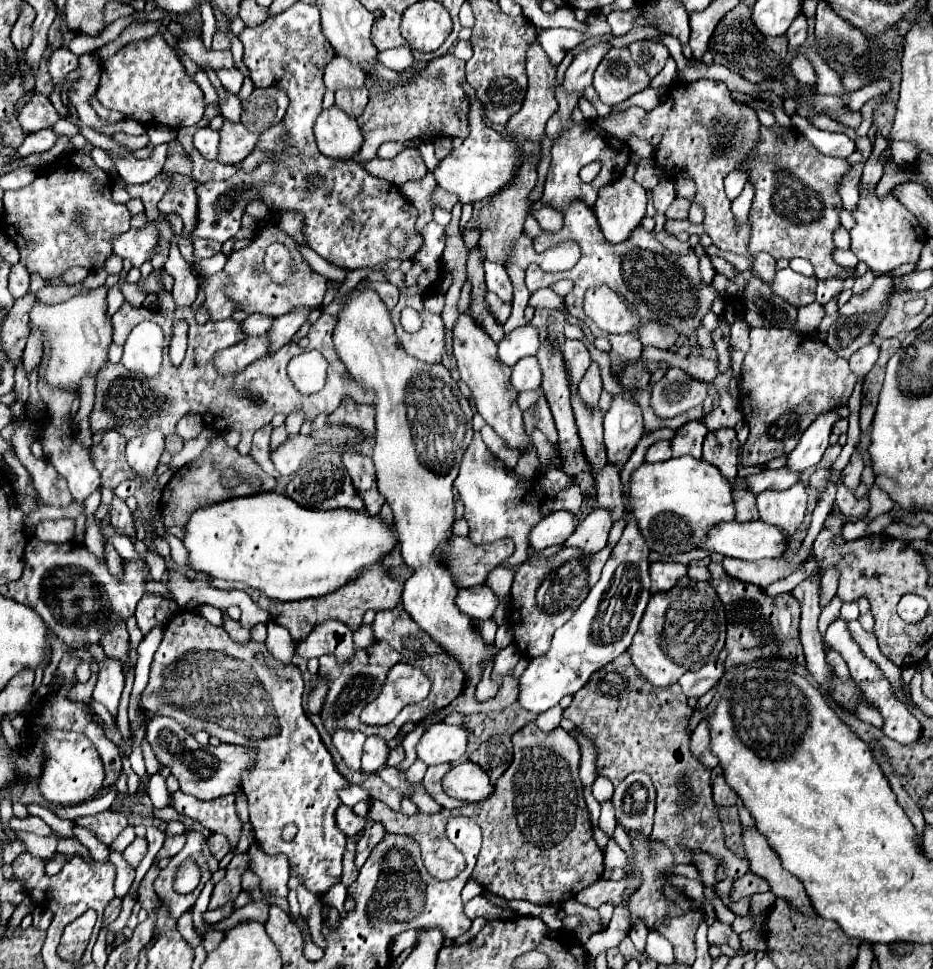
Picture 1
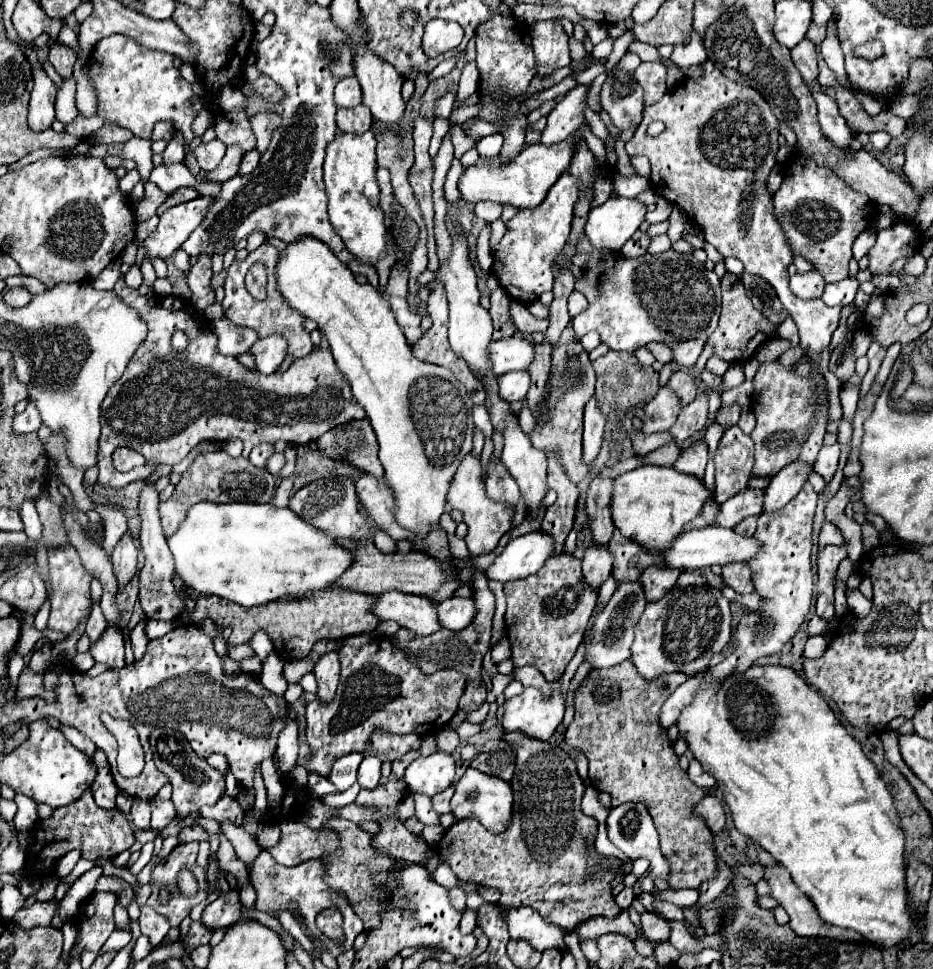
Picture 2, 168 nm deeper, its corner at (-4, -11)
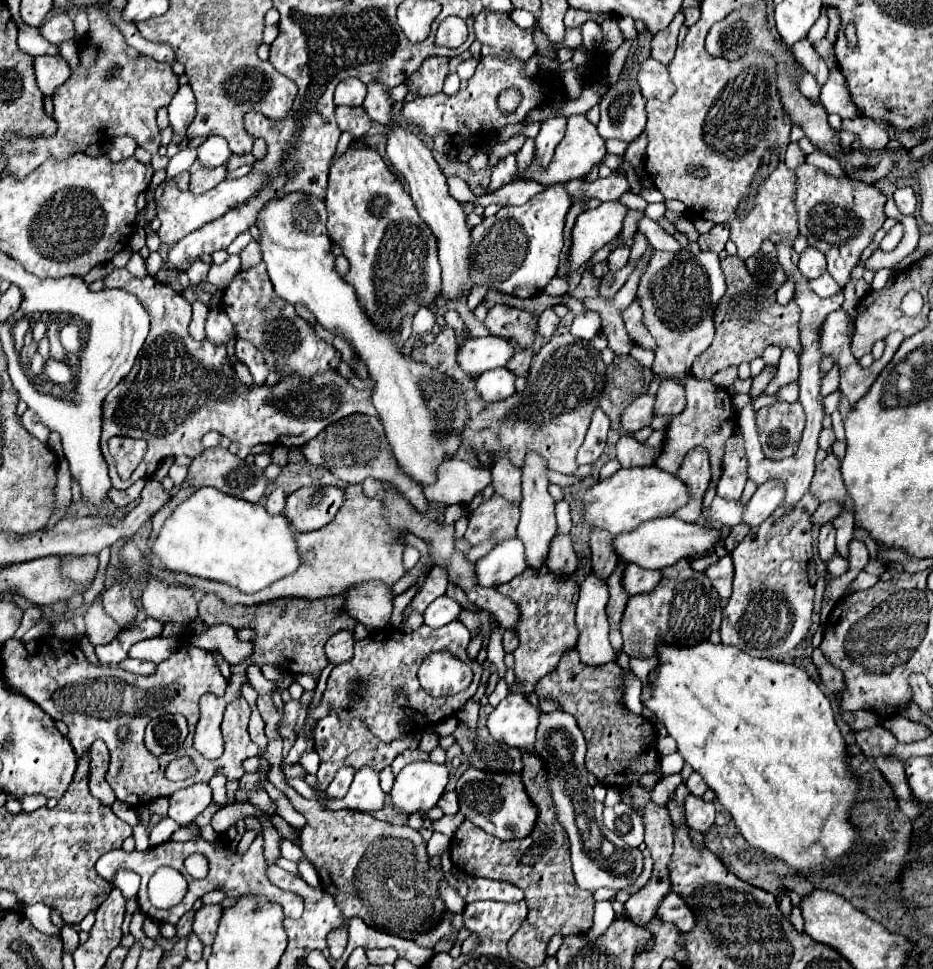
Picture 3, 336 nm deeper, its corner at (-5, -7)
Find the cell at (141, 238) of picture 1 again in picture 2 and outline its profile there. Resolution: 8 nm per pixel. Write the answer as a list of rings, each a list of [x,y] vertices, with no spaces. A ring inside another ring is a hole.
[[[199,196],[191,202],[177,204],[169,210],[165,210],[159,218],[157,230],[145,240],[147,246],[147,258],[159,256],[167,258],[175,250],[181,248],[181,244],[189,238],[189,234],[205,220],[209,206],[213,204],[213,198]]]

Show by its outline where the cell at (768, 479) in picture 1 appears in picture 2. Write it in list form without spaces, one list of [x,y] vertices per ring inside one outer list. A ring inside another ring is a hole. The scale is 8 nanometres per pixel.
[[[745,488],[743,492],[735,494],[731,500],[719,506],[717,512],[717,526],[721,528],[735,528],[741,520],[749,516],[759,516],[763,506],[763,490]]]

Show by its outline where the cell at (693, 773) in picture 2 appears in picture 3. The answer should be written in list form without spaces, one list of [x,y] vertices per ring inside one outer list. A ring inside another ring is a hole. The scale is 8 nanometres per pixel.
[[[692,772],[692,774],[688,776],[686,786],[688,786],[688,790],[690,790],[694,796],[702,796],[702,794],[706,792],[706,788],[708,788],[706,780],[704,780],[704,778],[702,778],[698,772]]]

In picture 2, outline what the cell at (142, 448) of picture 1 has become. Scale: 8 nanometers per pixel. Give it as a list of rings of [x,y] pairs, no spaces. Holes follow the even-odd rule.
[[[145,480],[145,488],[141,490],[139,500],[139,516],[141,516],[141,548],[145,552],[145,566],[139,574],[139,602],[147,618],[151,620],[175,620],[185,610],[185,596],[177,594],[173,576],[175,576],[175,564],[173,556],[169,552],[165,534],[159,524],[159,492],[155,490],[155,484]]]

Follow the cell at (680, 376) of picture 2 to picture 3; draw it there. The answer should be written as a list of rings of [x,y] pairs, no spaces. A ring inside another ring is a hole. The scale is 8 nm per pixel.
[[[664,378],[660,382],[660,390],[656,394],[656,416],[662,414],[680,414],[684,410],[686,396],[684,396],[684,386],[678,380]]]

